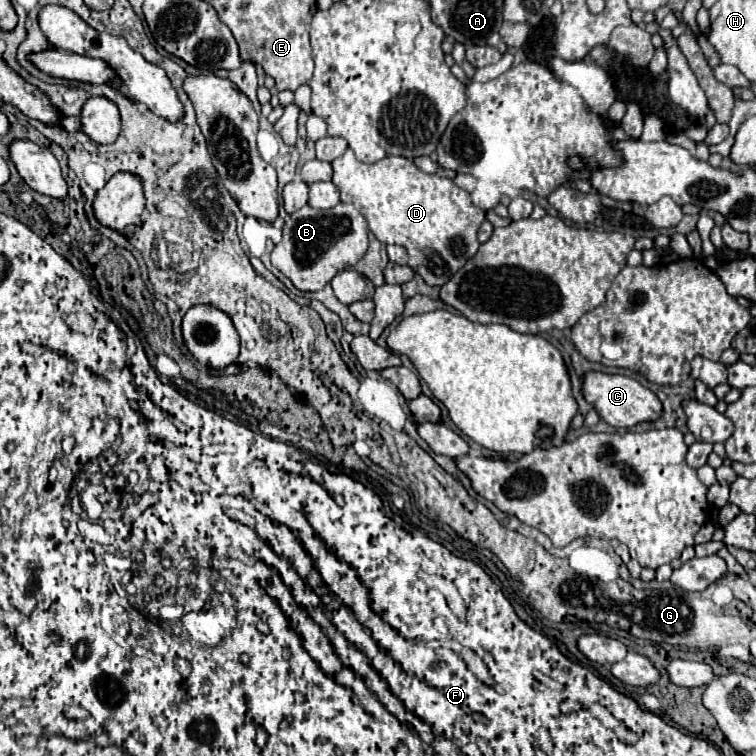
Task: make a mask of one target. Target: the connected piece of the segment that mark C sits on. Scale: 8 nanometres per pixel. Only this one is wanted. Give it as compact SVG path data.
M587 372L583 376L583 386L581 392L585 396L585 400L589 404L595 406L597 414L611 426L617 428L631 428L639 422L647 422L647 420L657 420L661 416L661 402L657 400L657 396L641 386L637 380L629 378L629 376L621 376L621 374L605 374L605 372Z

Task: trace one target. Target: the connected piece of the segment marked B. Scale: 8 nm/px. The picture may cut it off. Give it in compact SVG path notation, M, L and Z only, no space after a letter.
M339 202L329 210L303 206L293 212L283 226L283 240L271 252L271 264L279 268L295 288L303 292L321 290L331 278L355 266L367 252L367 222L353 204Z

